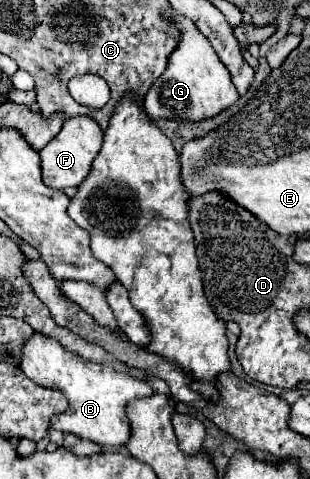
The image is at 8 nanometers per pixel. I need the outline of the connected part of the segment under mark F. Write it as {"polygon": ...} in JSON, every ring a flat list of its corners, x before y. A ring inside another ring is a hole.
{"polygon":[[77,116,77,118,65,120,59,134,53,136,49,144,39,150,43,182,55,190,77,188,91,172,91,162,99,154,101,144,103,144,103,130,95,120,91,120,89,116]]}

